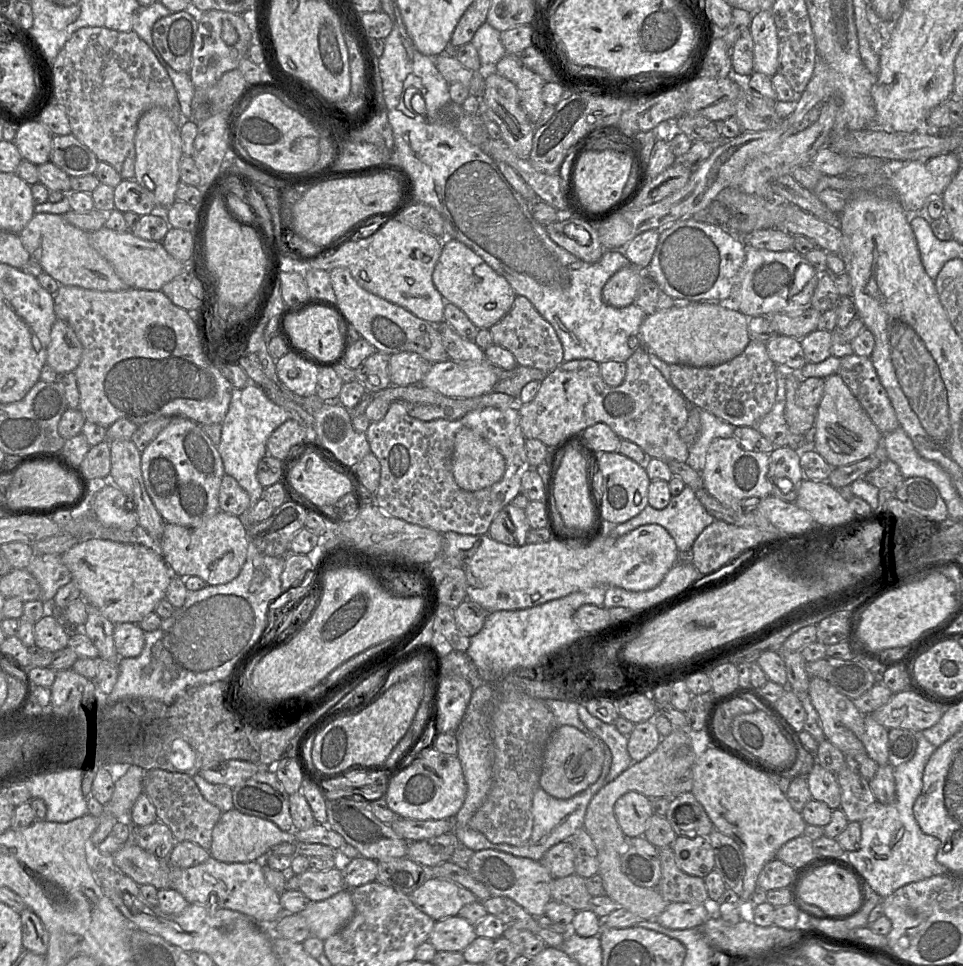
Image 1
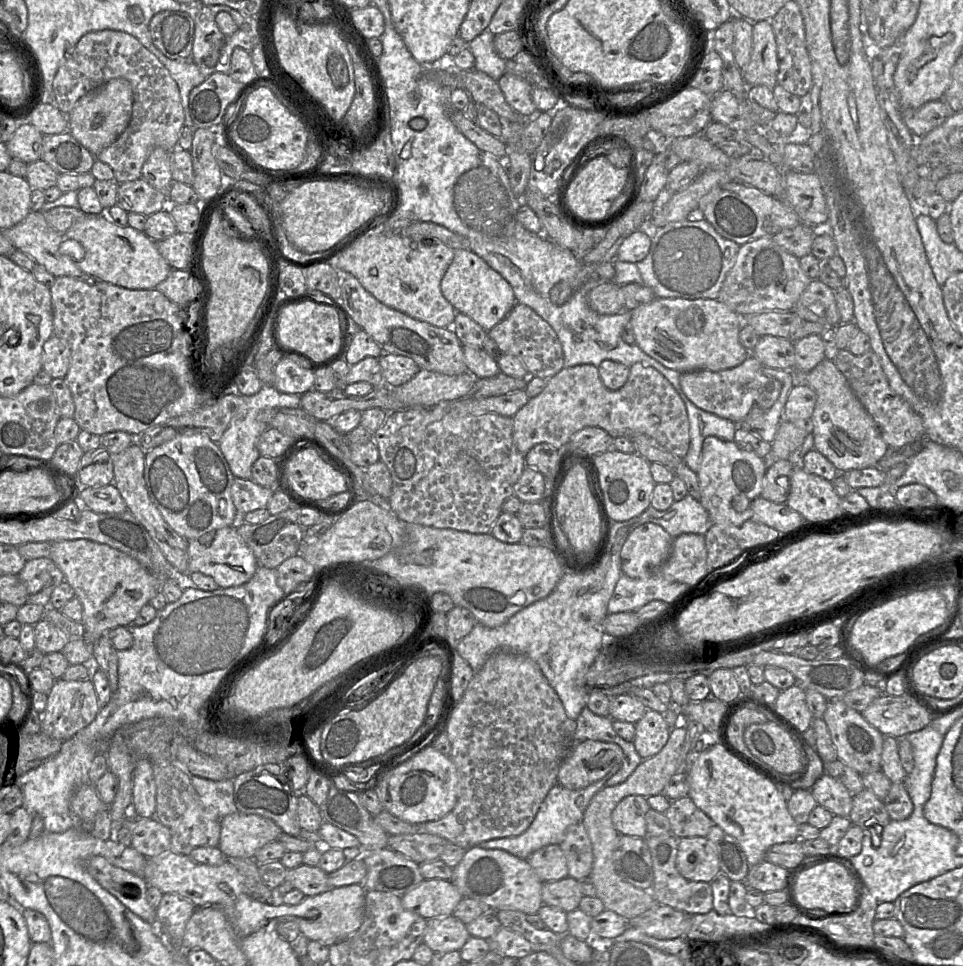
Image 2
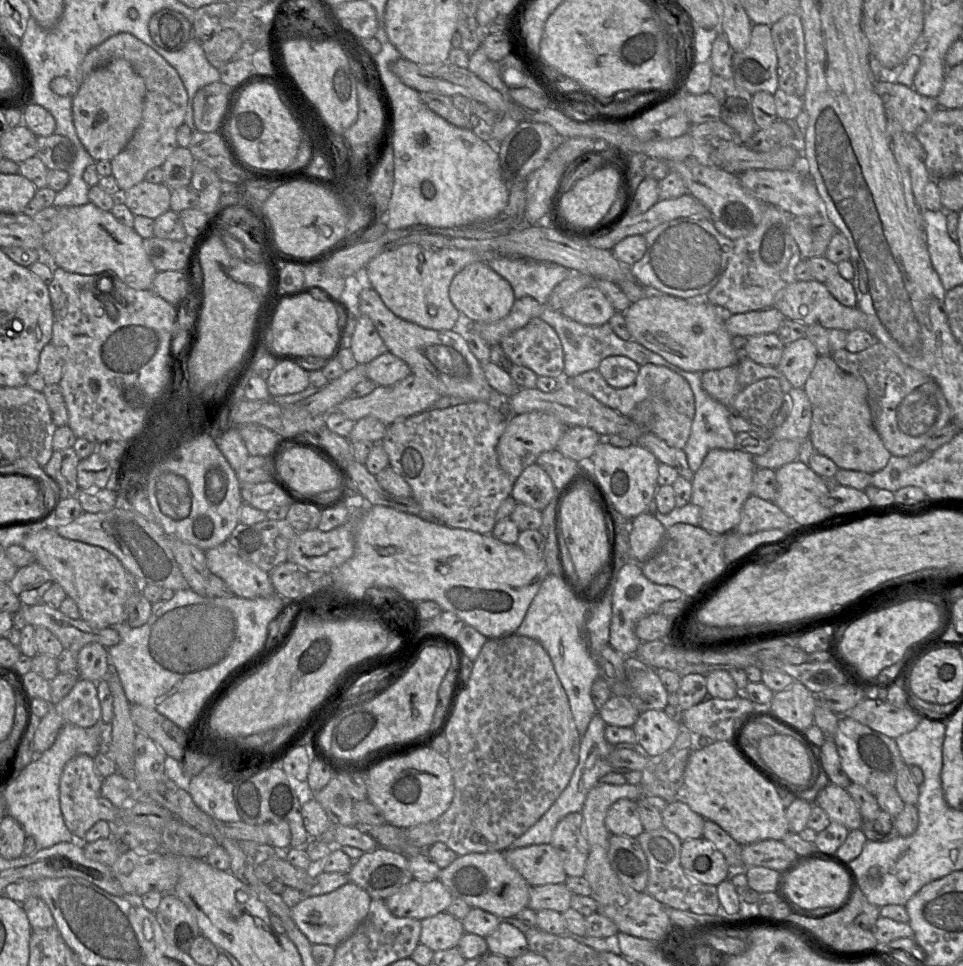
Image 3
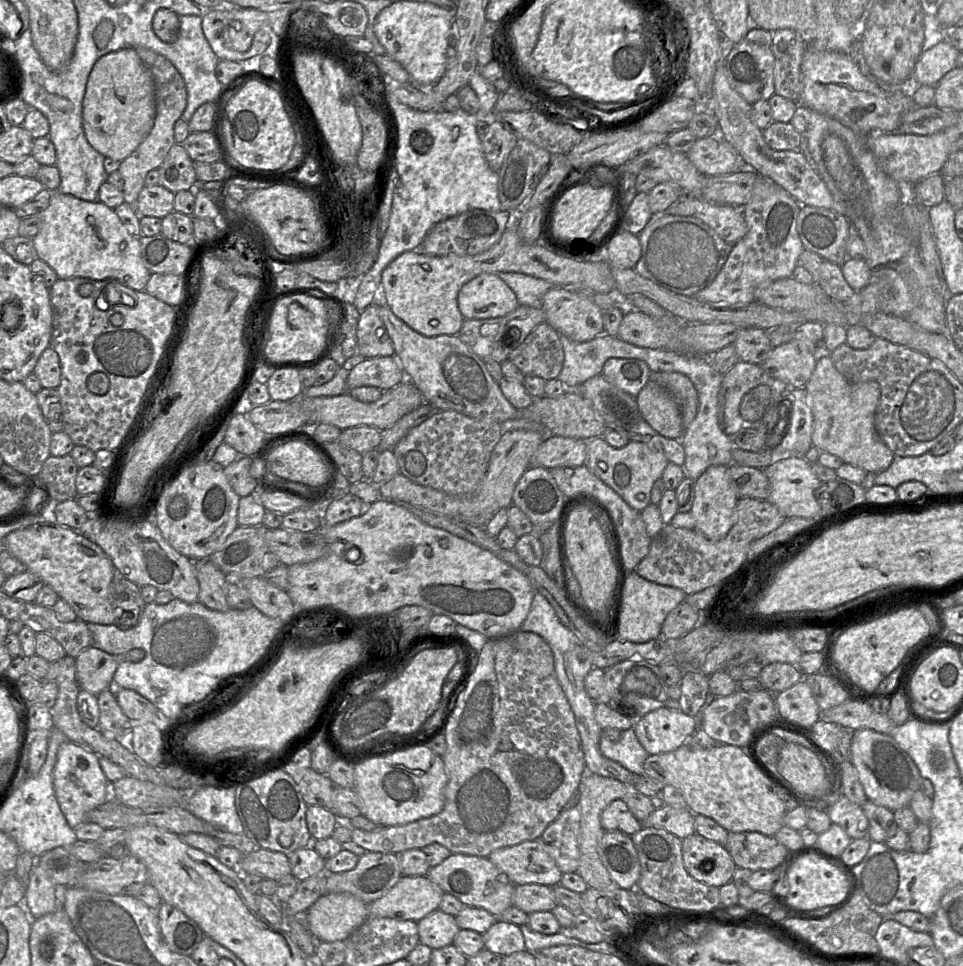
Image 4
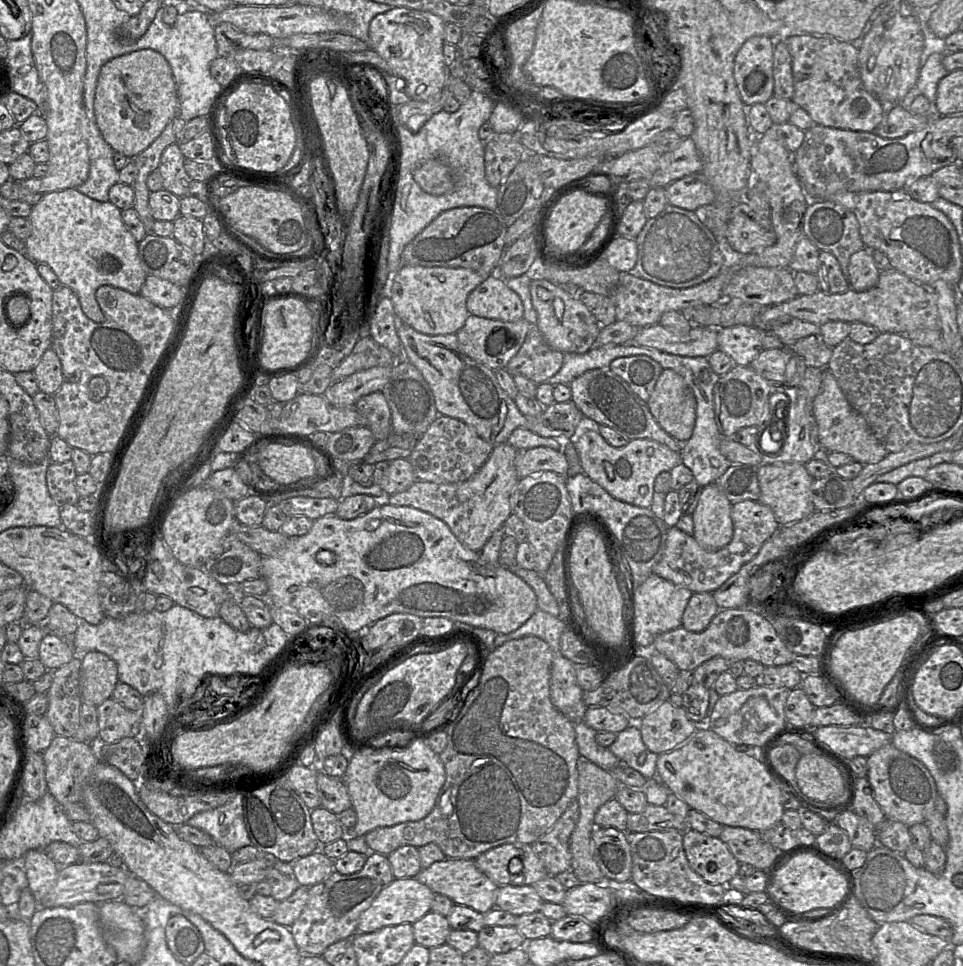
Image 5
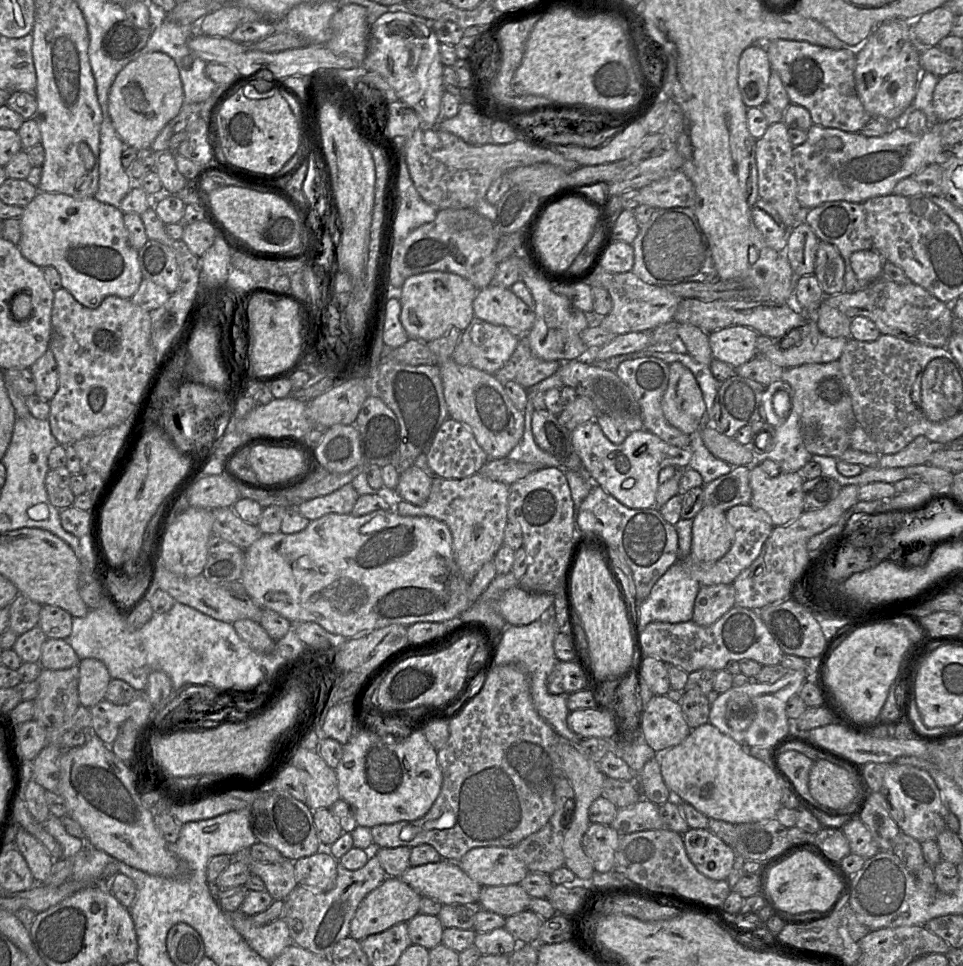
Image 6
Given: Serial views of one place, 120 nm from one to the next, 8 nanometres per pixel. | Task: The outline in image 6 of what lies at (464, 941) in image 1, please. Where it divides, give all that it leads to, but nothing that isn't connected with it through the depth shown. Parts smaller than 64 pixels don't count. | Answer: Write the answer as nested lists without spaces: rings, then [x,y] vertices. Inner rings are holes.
[[[419,913],[407,922],[412,944],[431,950],[442,943],[444,927],[436,915]]]

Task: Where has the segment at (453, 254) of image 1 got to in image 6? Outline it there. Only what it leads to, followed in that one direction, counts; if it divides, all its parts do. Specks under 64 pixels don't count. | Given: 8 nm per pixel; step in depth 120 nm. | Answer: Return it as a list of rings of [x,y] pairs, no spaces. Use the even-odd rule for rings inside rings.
[[[491,284],[478,290],[473,301],[473,313],[494,325],[508,328],[516,336],[528,333],[535,322],[535,312],[510,288]]]

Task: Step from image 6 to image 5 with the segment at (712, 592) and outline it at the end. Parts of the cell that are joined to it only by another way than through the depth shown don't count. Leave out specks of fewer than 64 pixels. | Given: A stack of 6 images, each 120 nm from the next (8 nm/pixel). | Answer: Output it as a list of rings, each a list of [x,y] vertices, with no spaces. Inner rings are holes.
[[[693,593],[682,616],[682,627],[691,632],[705,630],[720,608],[712,593]]]

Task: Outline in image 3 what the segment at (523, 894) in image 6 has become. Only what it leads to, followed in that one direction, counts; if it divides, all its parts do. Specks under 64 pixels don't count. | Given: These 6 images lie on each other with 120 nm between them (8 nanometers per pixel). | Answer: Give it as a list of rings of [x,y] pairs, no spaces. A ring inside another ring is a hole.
[[[565,883],[531,887],[528,907],[535,912],[552,910],[562,914],[571,908],[572,895]]]

